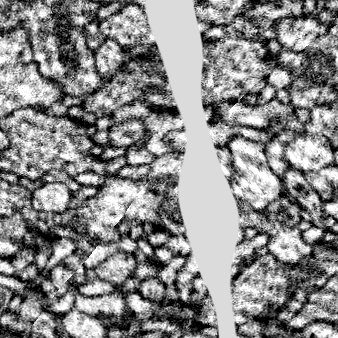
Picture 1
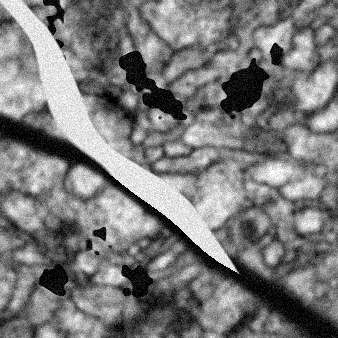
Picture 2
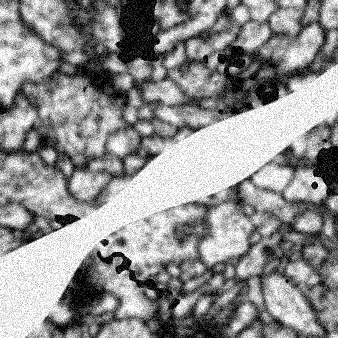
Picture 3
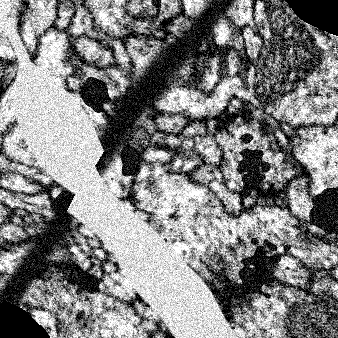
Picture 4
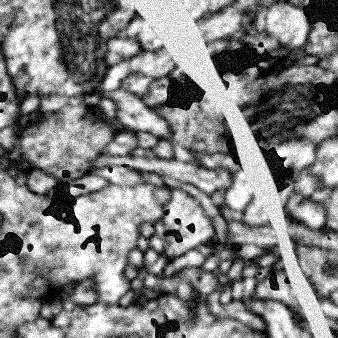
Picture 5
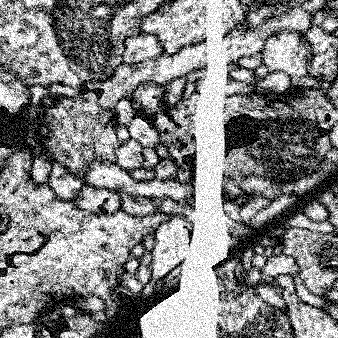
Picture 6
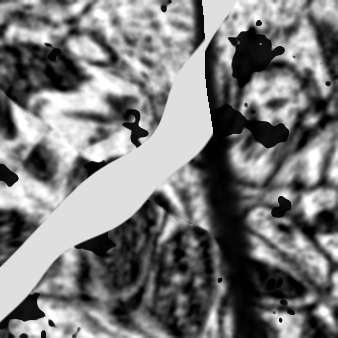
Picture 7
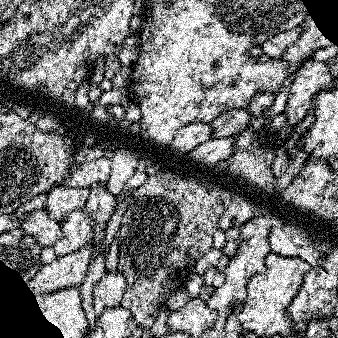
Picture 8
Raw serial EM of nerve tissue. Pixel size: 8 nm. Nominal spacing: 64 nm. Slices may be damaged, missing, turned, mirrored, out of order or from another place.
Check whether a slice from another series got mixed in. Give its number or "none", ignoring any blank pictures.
7

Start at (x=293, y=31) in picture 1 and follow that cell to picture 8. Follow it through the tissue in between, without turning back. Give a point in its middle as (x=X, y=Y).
(x=192, y=317)

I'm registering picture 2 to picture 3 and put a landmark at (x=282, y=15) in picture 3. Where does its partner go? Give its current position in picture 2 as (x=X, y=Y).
(x=293, y=54)

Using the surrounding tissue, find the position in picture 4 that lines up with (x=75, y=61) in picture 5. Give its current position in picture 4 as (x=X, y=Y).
(x=274, y=87)

